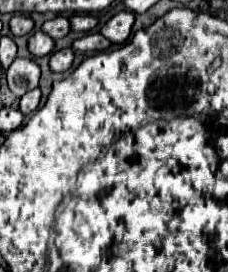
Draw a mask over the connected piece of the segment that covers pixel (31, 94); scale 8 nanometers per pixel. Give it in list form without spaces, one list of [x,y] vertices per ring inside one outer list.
[[[39,89],[27,91],[27,93],[21,97],[21,105],[19,105],[21,113],[23,113],[23,115],[31,115],[31,113],[37,109],[39,101],[41,101],[41,91],[39,91]]]

